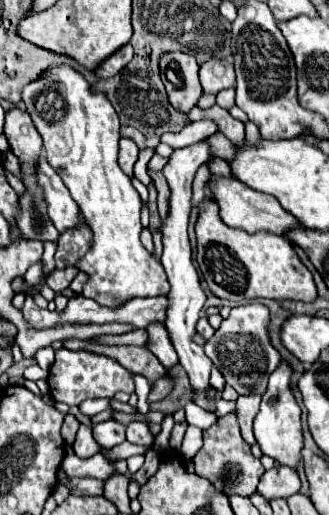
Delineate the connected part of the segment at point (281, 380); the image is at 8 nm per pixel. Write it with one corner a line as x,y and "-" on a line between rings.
281,362
281,366
269,378
269,388
263,394
261,410
253,422
253,434
265,456
271,456
281,466
297,468
303,450
303,428
301,428
301,408
293,398
293,392
289,388
289,378
291,378
291,368
287,362

